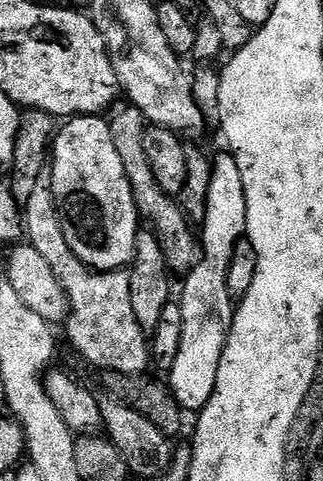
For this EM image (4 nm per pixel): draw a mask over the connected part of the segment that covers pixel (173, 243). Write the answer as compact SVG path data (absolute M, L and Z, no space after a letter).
M121 100L108 111L107 121L111 128L111 140L115 140L115 148L119 152L119 160L123 160L123 172L127 172L127 180L131 184L138 215L142 219L149 218L148 225L159 240L159 248L163 248L163 256L170 271L178 276L188 274L201 257L199 234L180 205L159 188L155 172L151 172L151 164L147 164L147 152L143 148L143 136L147 125L145 117L139 112L139 108Z

